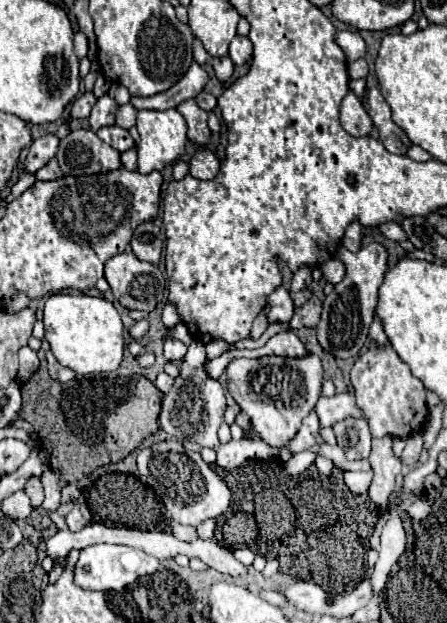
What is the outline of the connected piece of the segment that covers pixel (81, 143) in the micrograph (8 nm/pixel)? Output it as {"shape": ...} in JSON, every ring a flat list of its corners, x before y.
{"shape":[[76,129,70,131,64,139,60,139,56,161,64,171,64,175,92,175,92,173,106,173,122,167,120,153,110,145,106,145,92,129]]}

